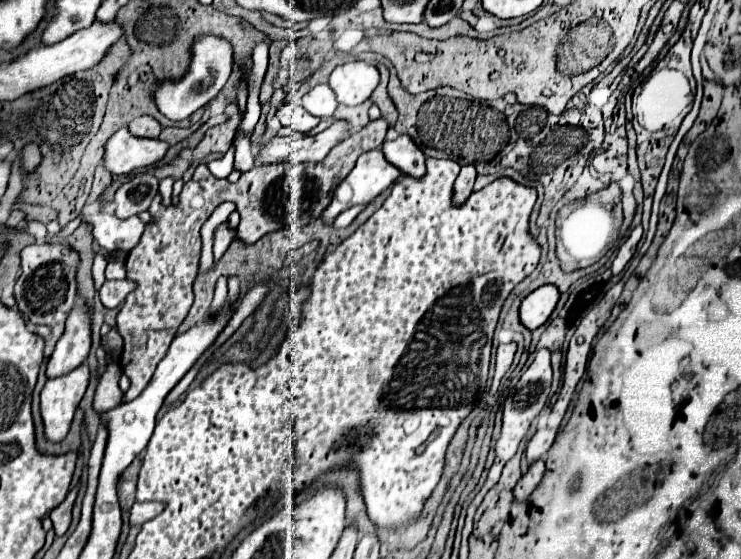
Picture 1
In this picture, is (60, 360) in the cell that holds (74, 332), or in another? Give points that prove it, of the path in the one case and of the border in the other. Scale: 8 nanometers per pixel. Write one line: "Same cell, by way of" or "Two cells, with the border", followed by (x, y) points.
Same cell, by way of (64, 345)

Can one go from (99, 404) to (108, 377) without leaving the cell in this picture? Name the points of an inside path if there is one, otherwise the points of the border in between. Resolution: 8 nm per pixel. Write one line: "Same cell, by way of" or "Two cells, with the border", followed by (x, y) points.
Same cell, by way of (110, 391)

